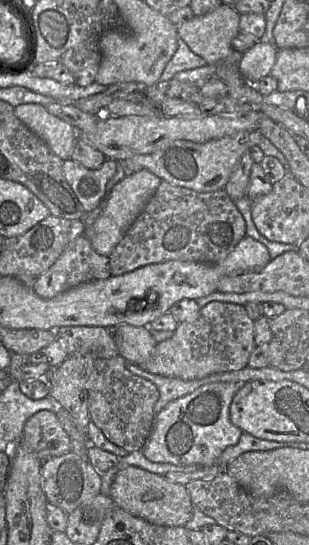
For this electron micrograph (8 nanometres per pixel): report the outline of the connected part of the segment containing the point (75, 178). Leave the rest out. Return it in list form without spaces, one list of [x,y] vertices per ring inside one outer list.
[[[107,158],[102,166],[92,170],[73,159],[63,162],[63,173],[81,203],[85,213],[99,206],[105,195],[107,183],[117,171],[118,161]]]

